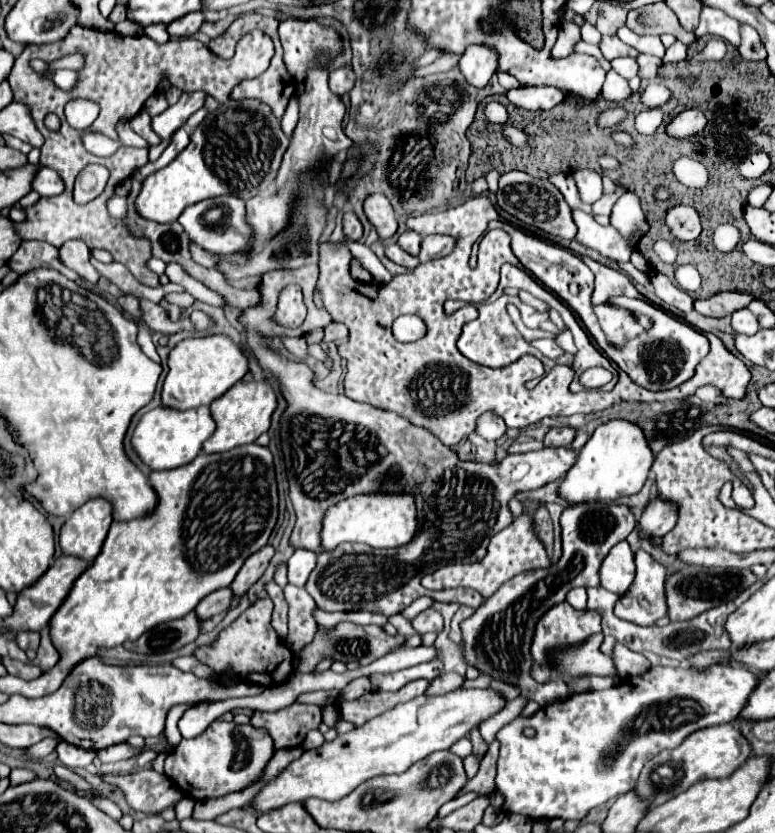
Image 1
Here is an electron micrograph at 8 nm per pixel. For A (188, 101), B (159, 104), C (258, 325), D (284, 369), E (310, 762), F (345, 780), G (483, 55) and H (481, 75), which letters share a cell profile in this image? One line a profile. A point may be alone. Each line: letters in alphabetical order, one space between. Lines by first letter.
A
B
C D
E F
G H

